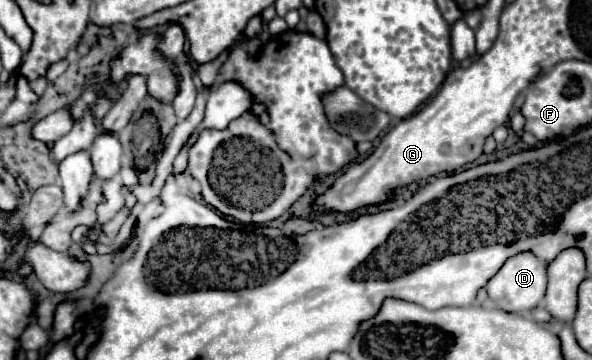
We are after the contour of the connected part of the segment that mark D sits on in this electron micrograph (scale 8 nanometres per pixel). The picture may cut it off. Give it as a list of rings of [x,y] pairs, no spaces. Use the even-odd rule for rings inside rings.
[[[519,253],[511,257],[501,271],[487,283],[487,293],[489,299],[501,309],[501,311],[533,311],[539,301],[545,297],[547,289],[547,273],[545,273],[545,263],[539,261],[533,253]]]

